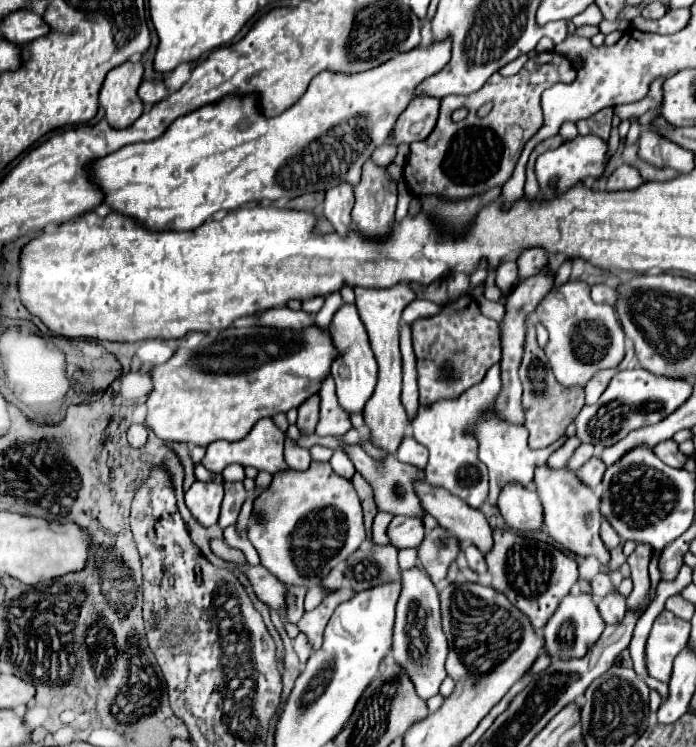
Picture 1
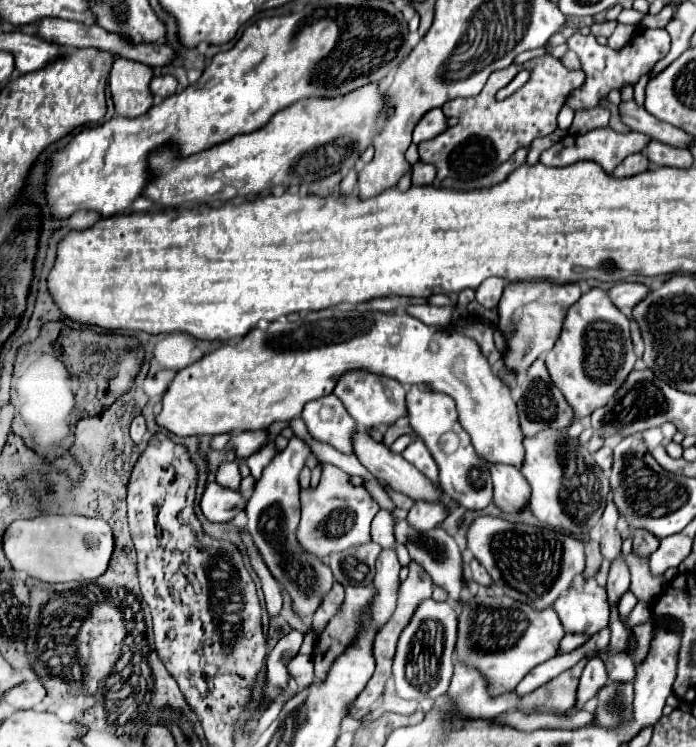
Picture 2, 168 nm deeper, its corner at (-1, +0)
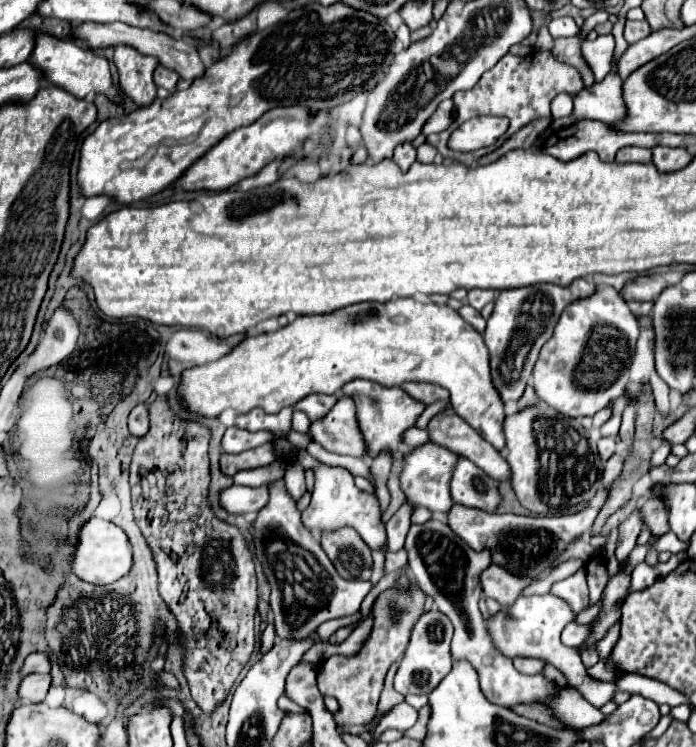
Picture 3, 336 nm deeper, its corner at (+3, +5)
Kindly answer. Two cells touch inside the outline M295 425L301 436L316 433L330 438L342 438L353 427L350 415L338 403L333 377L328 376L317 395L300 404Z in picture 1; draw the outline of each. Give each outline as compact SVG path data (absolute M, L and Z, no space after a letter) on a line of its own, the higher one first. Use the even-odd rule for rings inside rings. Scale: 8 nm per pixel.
M328 376L324 380L323 387L317 394L319 396L319 418L315 433L318 436L342 438L353 426L350 422L350 415L338 403L333 377Z
M312 395L312 398L307 399L306 402L301 403L297 408L297 420L295 425L301 436L312 435L315 433L317 420L319 418L319 396Z

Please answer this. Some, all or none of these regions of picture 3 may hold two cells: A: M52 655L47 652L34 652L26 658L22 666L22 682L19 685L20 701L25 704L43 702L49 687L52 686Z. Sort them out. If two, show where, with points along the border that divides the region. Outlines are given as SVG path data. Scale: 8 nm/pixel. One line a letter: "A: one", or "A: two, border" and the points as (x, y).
A: two, border (50, 672), (32, 672), (22, 677)

